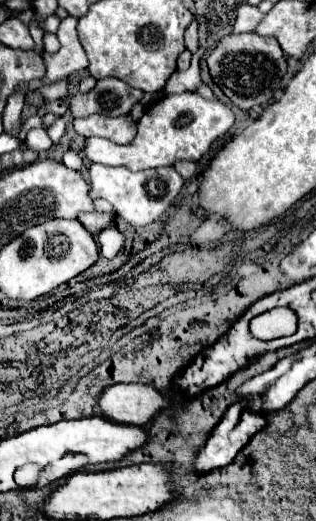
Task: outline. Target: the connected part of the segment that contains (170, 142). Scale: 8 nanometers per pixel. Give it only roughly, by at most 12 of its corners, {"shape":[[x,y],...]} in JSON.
{"shape":[[198,93],[146,107],[136,139],[90,139],[92,163],[130,171],[200,161],[234,113]]}

